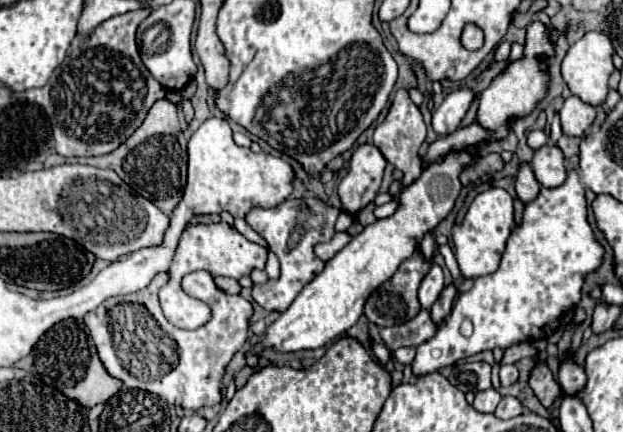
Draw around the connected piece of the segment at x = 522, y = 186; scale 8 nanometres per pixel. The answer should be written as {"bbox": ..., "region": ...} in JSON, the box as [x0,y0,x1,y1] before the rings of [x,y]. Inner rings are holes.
{"bbox":[515,162,541,204],"region":[[[521,162],[519,174],[515,180],[515,190],[517,190],[517,196],[521,198],[521,202],[527,204],[527,200],[535,200],[535,196],[539,194],[539,188],[541,188],[541,184],[537,182],[531,166],[527,162]]]}

